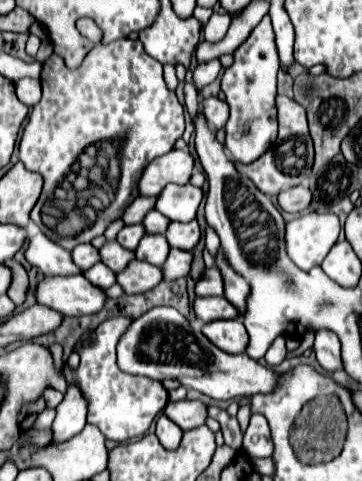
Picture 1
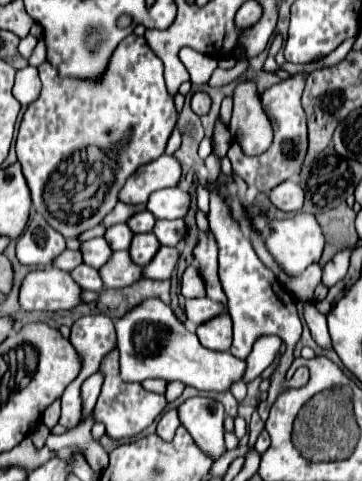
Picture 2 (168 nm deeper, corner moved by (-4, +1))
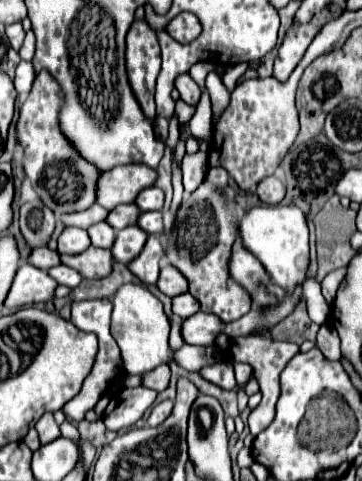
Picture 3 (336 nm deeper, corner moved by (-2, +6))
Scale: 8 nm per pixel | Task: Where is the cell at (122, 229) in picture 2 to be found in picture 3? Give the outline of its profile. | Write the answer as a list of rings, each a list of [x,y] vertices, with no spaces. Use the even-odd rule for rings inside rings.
[[[104,221],[102,223],[96,223],[88,229],[88,237],[90,237],[90,243],[94,247],[106,247],[110,249],[110,245],[114,243],[114,237],[116,237],[116,231],[110,229],[110,225],[106,225]]]

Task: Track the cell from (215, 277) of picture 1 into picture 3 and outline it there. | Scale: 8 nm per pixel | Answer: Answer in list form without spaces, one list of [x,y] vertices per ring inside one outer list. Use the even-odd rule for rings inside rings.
[[[162,265],[156,285],[168,297],[176,297],[176,295],[186,293],[186,279],[182,277],[182,273],[178,273],[176,269],[170,269],[168,265]]]

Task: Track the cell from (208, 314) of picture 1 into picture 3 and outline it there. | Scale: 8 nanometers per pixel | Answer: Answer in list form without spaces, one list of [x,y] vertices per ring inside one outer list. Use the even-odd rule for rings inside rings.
[[[182,293],[176,295],[172,299],[172,313],[186,319],[190,315],[194,315],[198,311],[198,301],[194,301],[194,297],[190,297],[190,293]]]

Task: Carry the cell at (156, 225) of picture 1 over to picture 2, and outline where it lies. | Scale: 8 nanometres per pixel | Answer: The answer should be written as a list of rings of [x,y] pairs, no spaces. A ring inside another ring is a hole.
[[[148,210],[134,214],[134,218],[130,218],[130,222],[128,222],[132,232],[152,232],[154,224],[156,224],[156,218]]]

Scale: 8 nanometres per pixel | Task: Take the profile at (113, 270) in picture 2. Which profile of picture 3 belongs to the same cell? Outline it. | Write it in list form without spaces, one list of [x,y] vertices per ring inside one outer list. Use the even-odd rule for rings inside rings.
[[[88,247],[82,253],[76,255],[66,255],[62,253],[60,263],[76,269],[84,279],[102,279],[110,273],[112,269],[110,259],[110,249],[98,249],[98,247]]]

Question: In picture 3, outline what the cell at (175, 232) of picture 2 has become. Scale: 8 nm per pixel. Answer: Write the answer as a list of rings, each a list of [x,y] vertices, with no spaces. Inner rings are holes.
[[[148,211],[148,213],[140,213],[138,217],[138,227],[144,229],[146,233],[164,233],[164,225],[162,225],[162,213],[160,211]]]

